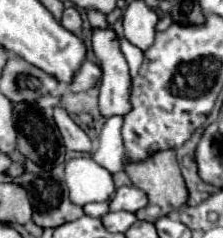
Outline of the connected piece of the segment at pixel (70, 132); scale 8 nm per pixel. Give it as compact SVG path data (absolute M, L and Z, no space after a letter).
M55 106L53 108L53 118L57 122L57 128L65 140L65 148L69 152L91 152L93 144L89 140L89 136L71 120L71 116L67 114L65 108Z

